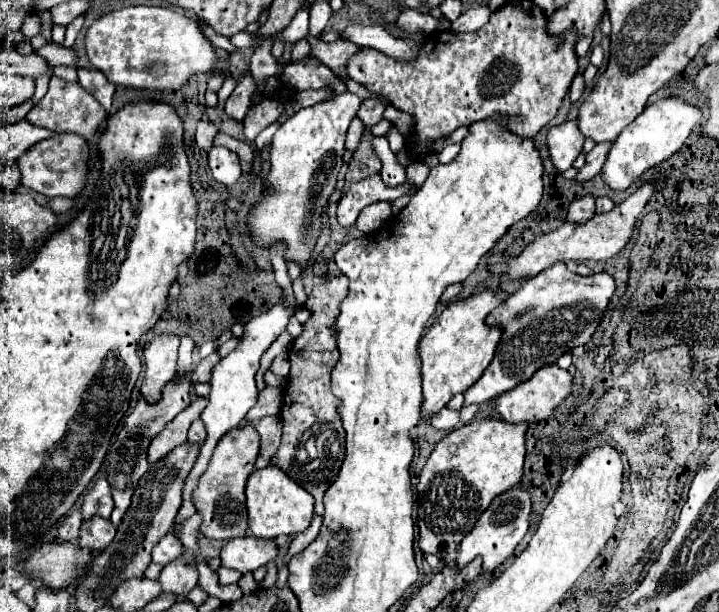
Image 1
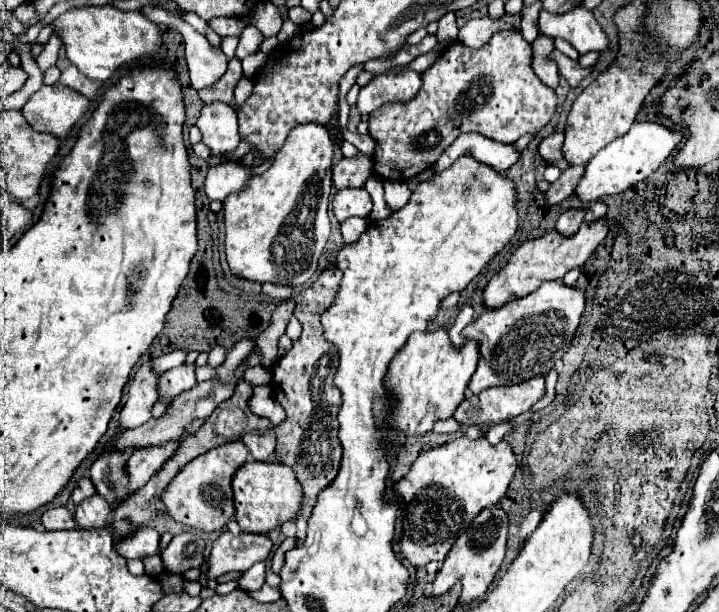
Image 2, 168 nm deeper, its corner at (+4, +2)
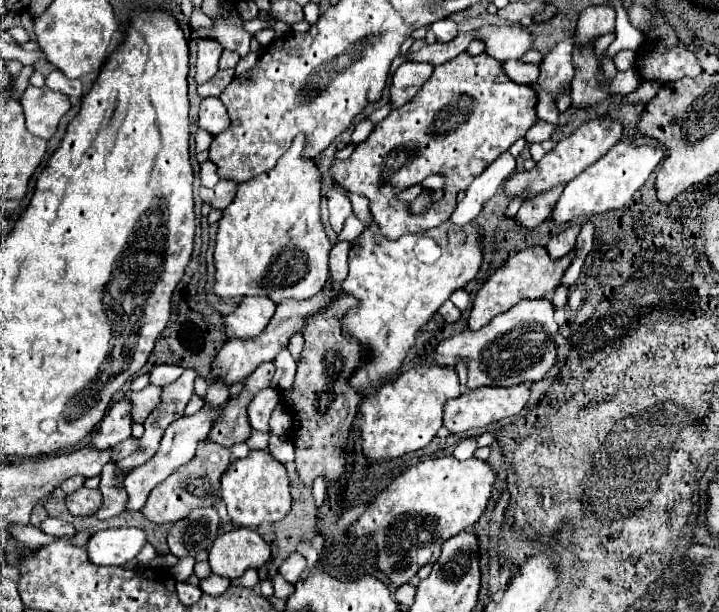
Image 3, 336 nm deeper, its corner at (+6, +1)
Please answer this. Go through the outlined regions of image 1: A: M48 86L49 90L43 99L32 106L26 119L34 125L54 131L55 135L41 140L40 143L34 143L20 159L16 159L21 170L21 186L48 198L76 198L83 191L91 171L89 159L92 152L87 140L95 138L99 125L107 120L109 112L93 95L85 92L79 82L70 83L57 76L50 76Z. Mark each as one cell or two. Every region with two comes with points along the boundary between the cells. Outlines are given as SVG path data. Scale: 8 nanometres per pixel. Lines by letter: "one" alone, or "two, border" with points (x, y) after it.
A: two, border (55, 134), (57, 132), (72, 132), (79, 134), (86, 140)

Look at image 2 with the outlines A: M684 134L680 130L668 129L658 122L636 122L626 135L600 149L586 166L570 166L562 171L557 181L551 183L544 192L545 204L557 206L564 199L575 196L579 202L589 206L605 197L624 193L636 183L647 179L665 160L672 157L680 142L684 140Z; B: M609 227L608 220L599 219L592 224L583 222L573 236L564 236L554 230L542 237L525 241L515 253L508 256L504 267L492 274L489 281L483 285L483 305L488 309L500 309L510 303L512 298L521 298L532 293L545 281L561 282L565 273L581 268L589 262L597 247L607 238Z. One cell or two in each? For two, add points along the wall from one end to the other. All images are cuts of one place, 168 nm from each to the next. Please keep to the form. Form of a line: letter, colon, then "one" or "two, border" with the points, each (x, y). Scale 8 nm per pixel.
A: two, border (585, 166), (583, 174), (574, 187), (574, 195)
B: one

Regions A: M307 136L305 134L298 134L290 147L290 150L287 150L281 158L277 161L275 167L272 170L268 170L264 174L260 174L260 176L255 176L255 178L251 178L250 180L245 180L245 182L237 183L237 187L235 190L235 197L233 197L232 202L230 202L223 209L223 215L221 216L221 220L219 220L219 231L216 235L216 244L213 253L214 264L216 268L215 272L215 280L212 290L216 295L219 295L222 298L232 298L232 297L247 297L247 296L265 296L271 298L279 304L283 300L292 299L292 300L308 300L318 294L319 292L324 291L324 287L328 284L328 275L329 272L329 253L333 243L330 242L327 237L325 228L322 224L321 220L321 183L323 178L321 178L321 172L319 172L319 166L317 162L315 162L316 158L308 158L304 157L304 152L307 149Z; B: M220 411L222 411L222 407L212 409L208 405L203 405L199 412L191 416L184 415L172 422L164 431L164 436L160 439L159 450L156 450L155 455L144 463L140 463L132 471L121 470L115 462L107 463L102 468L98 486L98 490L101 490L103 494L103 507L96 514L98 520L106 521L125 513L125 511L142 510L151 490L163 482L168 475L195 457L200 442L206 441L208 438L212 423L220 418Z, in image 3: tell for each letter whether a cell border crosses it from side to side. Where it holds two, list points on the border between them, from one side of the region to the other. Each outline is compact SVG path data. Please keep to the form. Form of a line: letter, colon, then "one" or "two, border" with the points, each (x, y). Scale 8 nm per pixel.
A: one
B: two, border (129, 471), (123, 480), (127, 495), (126, 510)

